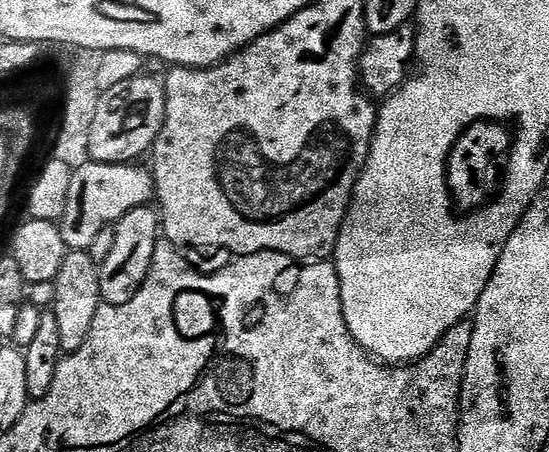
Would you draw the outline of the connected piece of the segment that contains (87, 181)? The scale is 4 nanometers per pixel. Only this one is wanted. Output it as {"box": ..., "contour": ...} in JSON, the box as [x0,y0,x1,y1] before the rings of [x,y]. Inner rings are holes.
{"box":[59,163,155,251],"contour":[[[94,163],[85,164],[74,170],[71,177],[71,193],[67,193],[67,209],[59,226],[63,241],[69,251],[88,251],[91,241],[103,233],[103,229],[113,227],[131,209],[152,204],[155,199],[153,176],[141,165],[128,163]]]}

